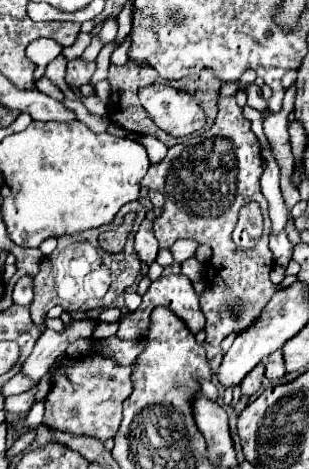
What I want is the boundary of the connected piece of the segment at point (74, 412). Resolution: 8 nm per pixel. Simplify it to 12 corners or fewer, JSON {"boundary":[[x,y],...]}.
{"boundary":[[65,356],[41,424],[115,438],[133,364]]}

